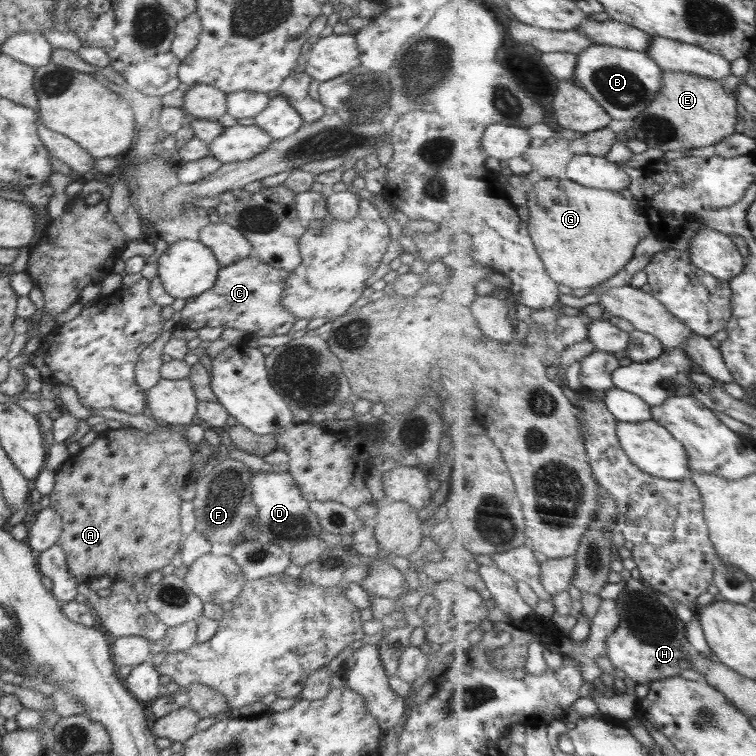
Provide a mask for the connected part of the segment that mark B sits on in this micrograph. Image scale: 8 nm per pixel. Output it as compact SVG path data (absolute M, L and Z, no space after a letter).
M594 45L579 54L580 62L574 78L581 80L583 87L592 93L592 96L613 116L616 120L634 120L641 117L648 107L654 104L663 92L663 79L665 70L658 65L655 59L646 51L637 51L631 48L622 48L610 45Z

